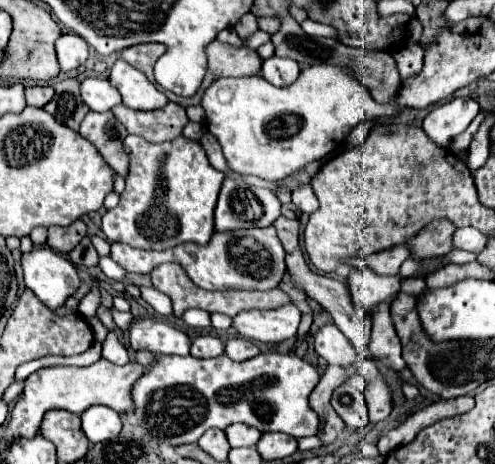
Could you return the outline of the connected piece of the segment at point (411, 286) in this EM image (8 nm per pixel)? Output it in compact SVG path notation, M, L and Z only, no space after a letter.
M410 277L402 278L400 283L401 291L413 296L420 294L425 287L426 287L426 282L424 279L421 278L418 278L418 281L415 281Z

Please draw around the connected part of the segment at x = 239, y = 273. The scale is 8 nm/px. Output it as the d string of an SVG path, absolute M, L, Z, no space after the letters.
M273 226L267 228L247 228L233 232L215 232L207 246L199 244L179 244L161 252L147 252L131 248L129 244L113 242L111 258L127 272L149 274L155 266L165 262L181 264L187 276L205 290L271 290L285 274L285 250Z

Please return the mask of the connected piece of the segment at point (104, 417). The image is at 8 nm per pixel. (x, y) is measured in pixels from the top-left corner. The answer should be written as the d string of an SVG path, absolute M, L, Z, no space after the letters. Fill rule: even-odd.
M91 406L81 414L83 432L91 444L113 440L121 432L121 418L107 406Z

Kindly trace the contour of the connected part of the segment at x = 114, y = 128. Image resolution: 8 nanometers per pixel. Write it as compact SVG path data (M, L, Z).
M89 112L81 122L79 134L89 140L103 160L121 176L127 174L127 154L121 150L121 142L127 136L127 130L121 122L115 120L113 112Z

